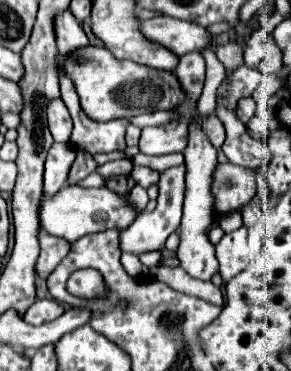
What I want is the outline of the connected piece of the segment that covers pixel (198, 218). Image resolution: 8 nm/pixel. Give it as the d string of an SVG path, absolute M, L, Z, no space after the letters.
M198 124L190 126L190 138L188 148L184 150L184 166L186 166L186 194L184 194L184 214L180 222L180 246L176 250L176 256L182 262L182 268L198 278L198 280L210 280L218 272L218 260L214 256L214 244L208 238L208 228L216 220L214 212L214 194L212 194L212 178L214 170L218 166L218 154L216 148L208 142L206 134Z

